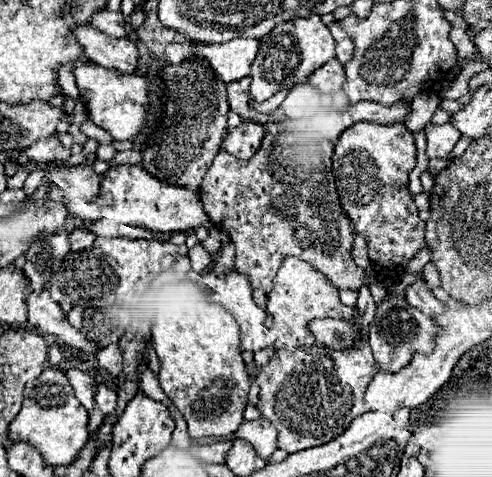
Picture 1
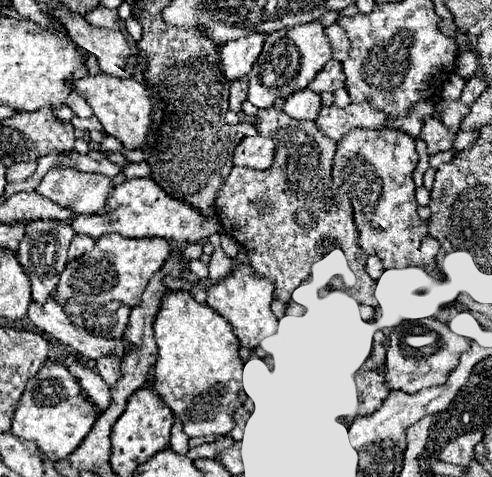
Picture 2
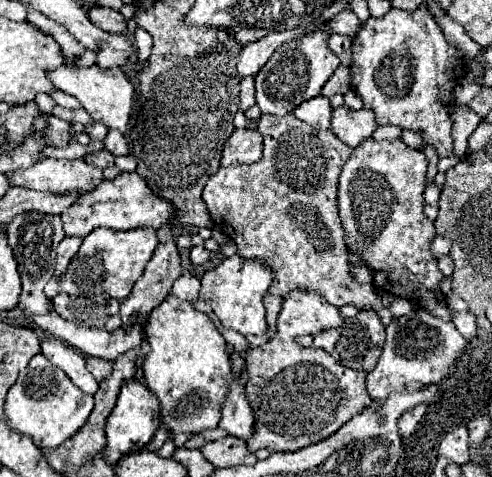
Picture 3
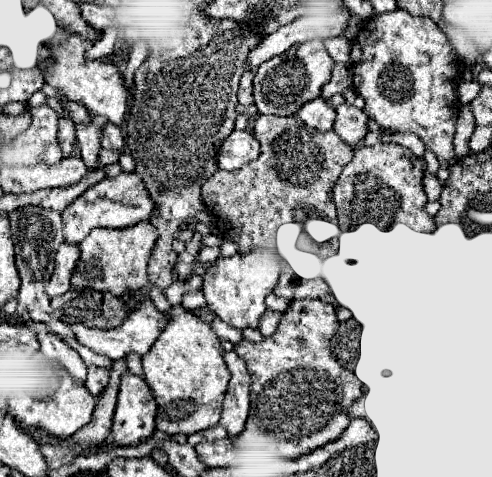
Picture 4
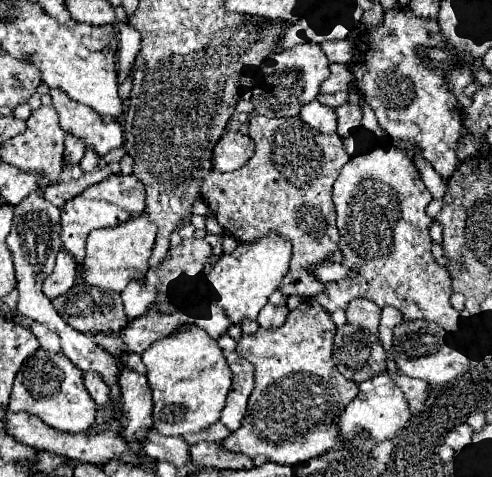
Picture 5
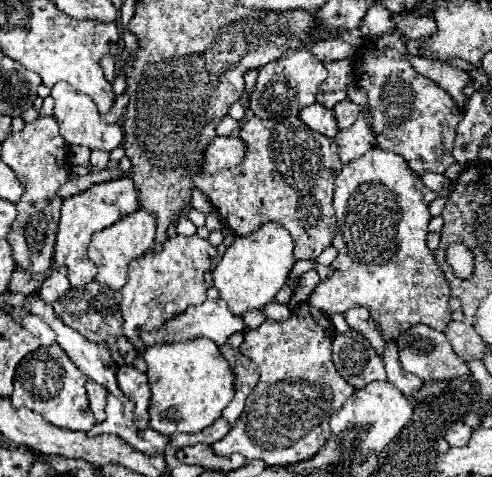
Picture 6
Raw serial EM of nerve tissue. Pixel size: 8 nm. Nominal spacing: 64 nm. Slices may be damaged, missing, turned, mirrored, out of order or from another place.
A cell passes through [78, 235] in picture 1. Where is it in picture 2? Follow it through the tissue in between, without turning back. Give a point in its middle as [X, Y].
[81, 245]

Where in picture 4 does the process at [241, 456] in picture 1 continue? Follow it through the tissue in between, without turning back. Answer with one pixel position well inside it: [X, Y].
[215, 454]

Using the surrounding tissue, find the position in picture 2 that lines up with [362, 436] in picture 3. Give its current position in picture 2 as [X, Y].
[371, 441]

